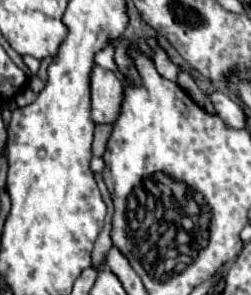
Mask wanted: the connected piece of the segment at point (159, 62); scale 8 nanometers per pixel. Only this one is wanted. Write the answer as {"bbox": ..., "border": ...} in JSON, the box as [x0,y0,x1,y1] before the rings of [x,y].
{"bbox":[146,39,178,81],"border":[[[146,39],[148,47],[152,49],[152,55],[154,55],[154,65],[158,69],[158,73],[164,77],[164,79],[170,79],[170,81],[176,81],[178,79],[178,67],[168,59],[168,55],[158,47],[156,39]]]}

